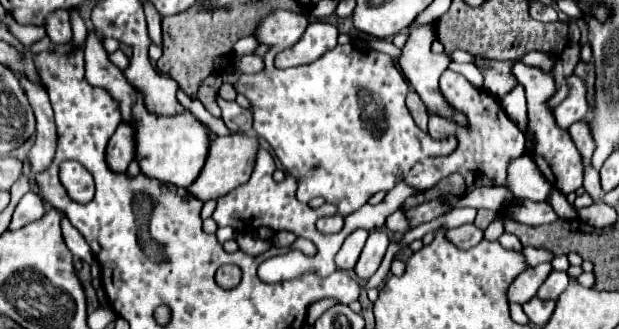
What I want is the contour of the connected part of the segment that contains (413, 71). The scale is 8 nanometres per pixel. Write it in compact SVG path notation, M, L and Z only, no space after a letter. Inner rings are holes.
M434 23L420 25L420 27L412 29L410 35L408 35L408 41L402 47L402 53L398 57L398 65L400 65L402 73L404 73L404 77L416 89L416 93L422 97L422 101L426 103L426 107L428 107L430 113L440 113L442 117L448 117L448 119L452 119L456 123L464 123L464 115L462 113L456 113L456 109L452 109L444 101L444 97L442 97L442 93L438 89L438 79L448 69L448 65L452 63L452 59L446 53L440 53L440 55L438 53L432 53L432 43L434 41L436 41L436 27L434 27Z

